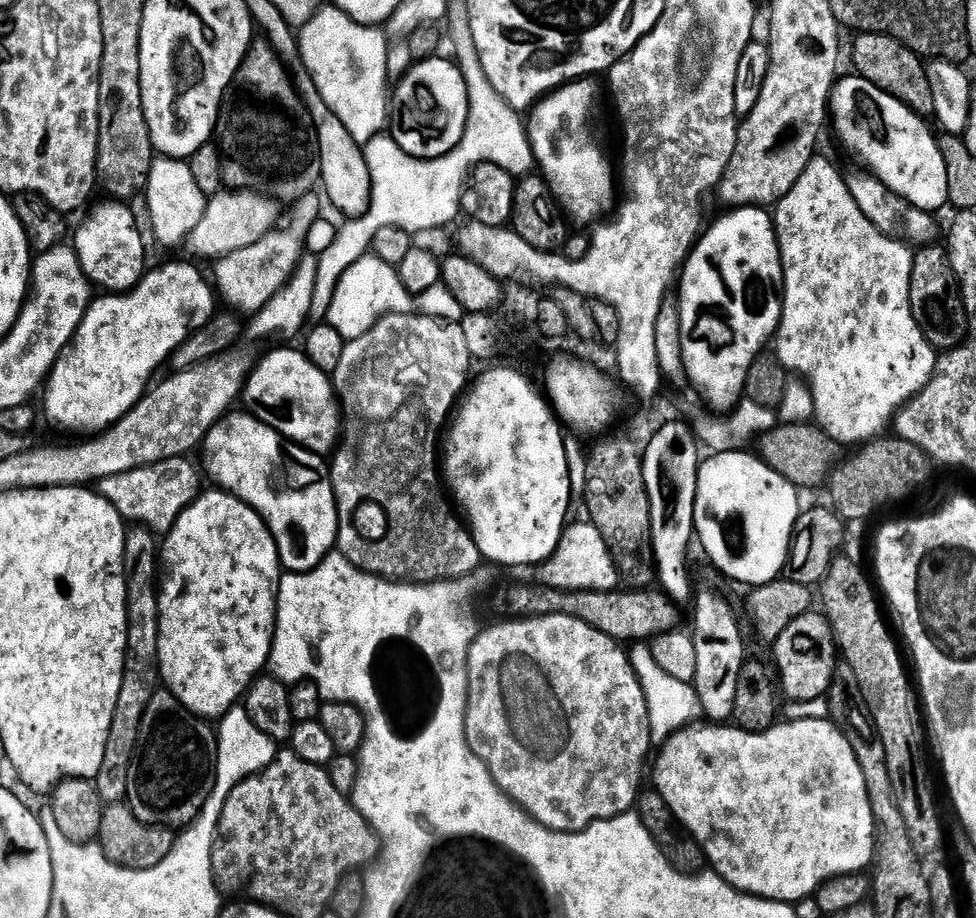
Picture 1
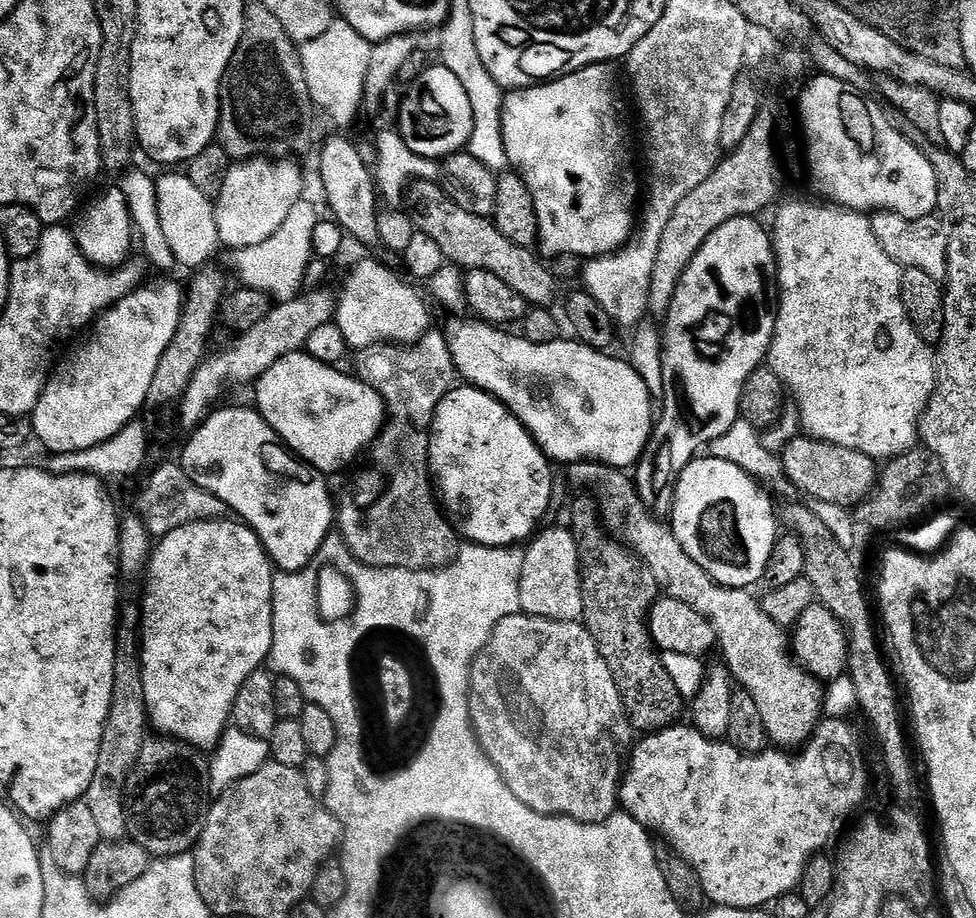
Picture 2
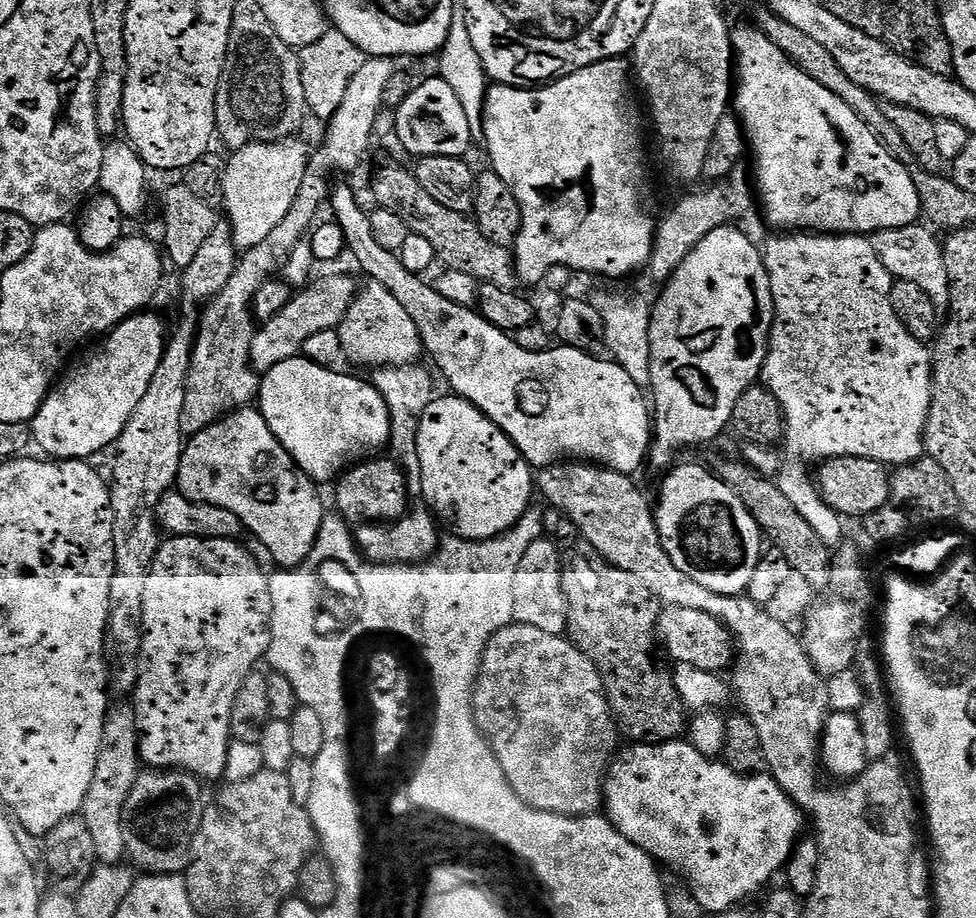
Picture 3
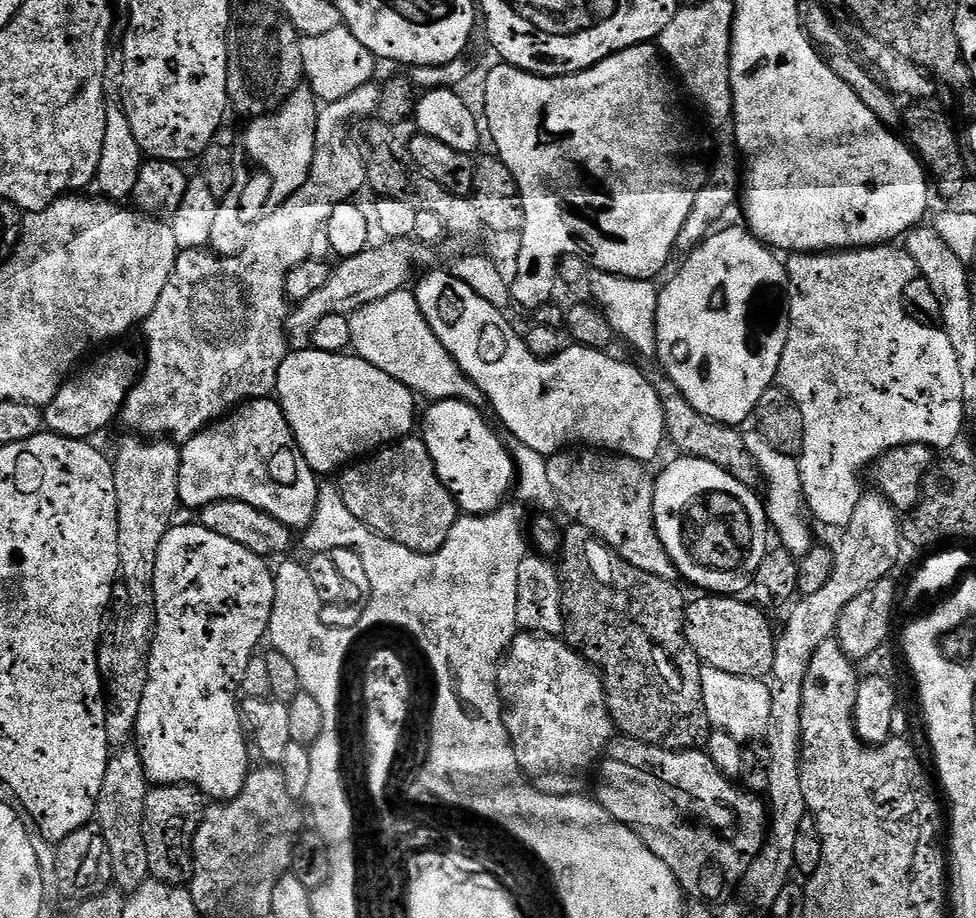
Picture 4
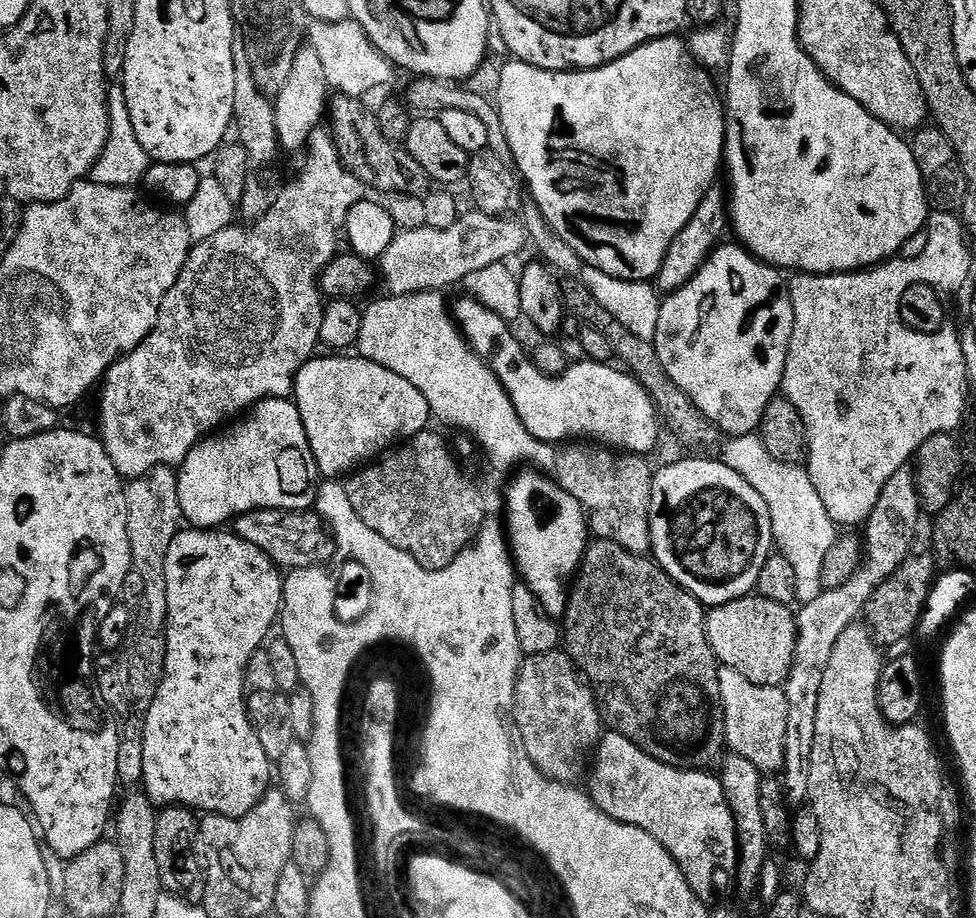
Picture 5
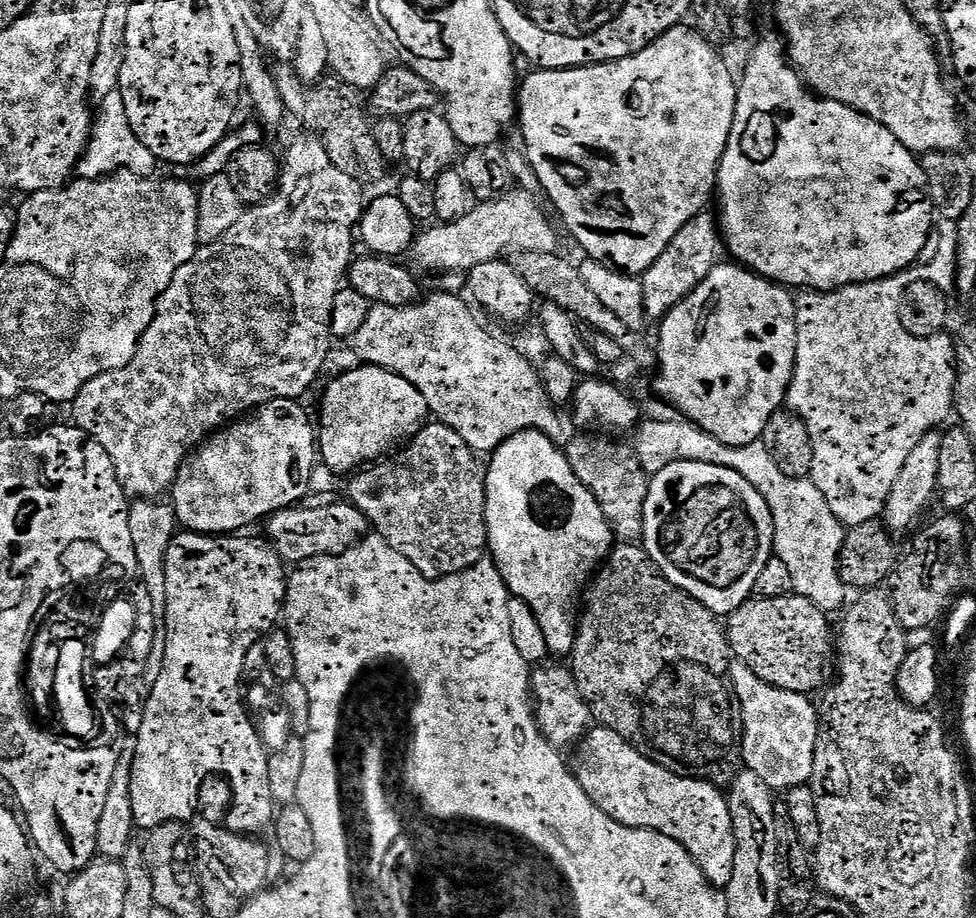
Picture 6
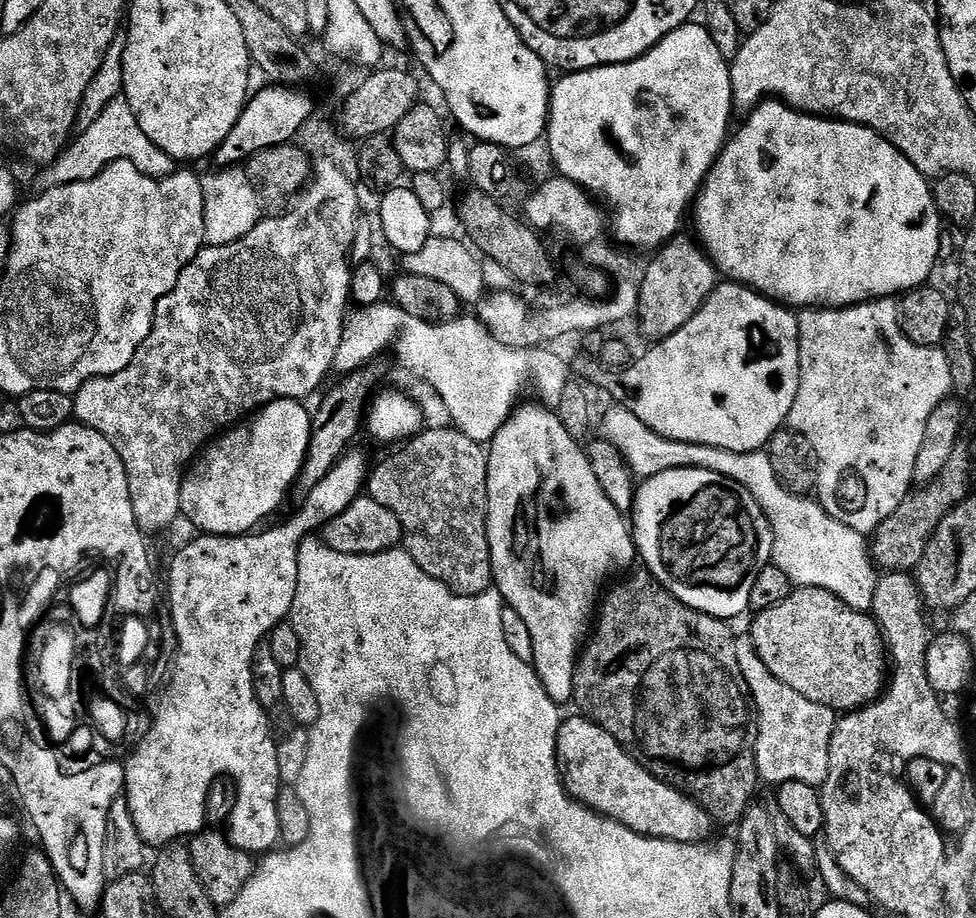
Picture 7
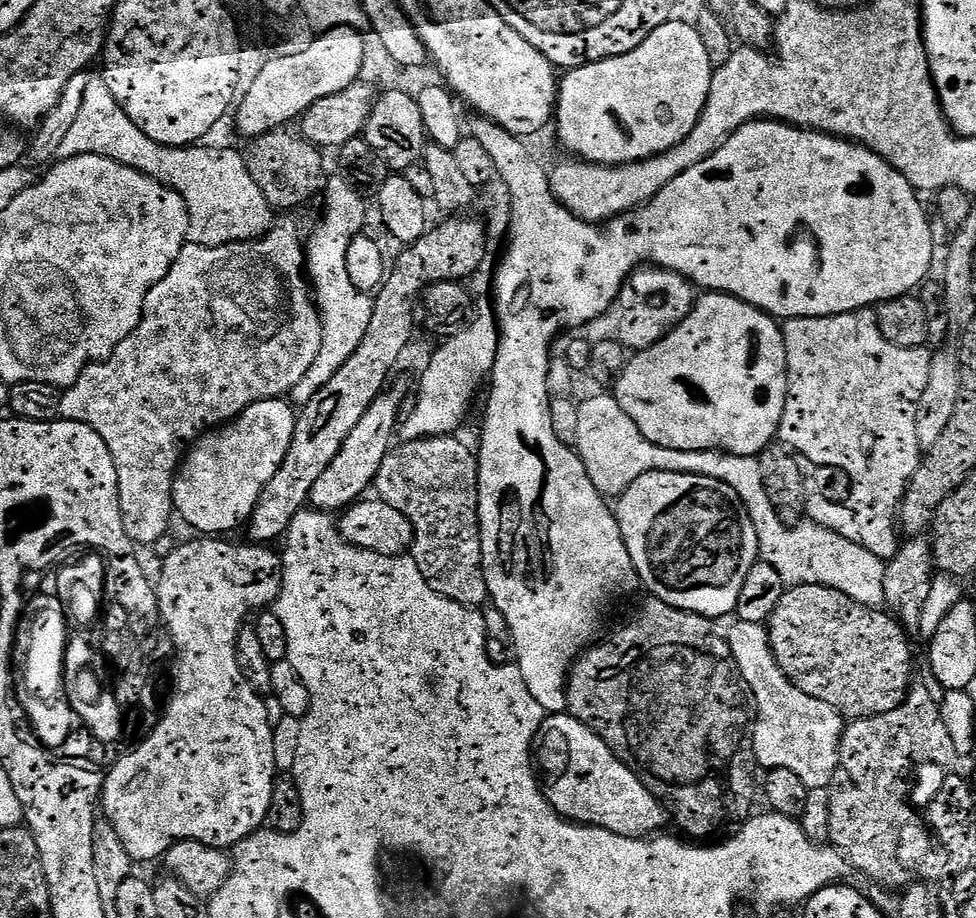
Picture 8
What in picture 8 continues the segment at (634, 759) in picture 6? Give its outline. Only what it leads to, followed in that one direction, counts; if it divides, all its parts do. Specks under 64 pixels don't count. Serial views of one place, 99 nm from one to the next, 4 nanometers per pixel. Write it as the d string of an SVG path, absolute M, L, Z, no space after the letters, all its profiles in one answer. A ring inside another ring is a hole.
M548 714L540 724L539 744L534 752L538 776L542 781L544 797L558 815L569 822L593 828L605 828L631 840L651 837L666 821L666 809L655 794L642 783L631 768L625 766L610 750L610 746L594 730L590 730L571 714Z

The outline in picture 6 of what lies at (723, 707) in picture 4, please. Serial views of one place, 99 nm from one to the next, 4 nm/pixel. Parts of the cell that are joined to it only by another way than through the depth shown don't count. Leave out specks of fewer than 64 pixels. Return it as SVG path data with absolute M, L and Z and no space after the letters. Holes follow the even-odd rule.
M740 670L734 676L730 688L738 705L738 724L742 729L739 745L743 767L758 774L773 790L807 785L814 770L816 739L820 736L821 717L817 705L812 705L805 693L775 688L747 670Z

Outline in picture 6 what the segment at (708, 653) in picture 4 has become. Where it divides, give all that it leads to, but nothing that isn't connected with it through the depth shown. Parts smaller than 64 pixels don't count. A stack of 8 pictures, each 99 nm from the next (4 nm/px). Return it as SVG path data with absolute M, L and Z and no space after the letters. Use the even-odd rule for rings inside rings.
M795 594L772 597L769 600L749 598L727 617L726 639L731 655L735 659L737 656L744 663L741 665L762 682L782 690L812 694L815 688L825 687L824 679L827 676L829 679L834 664L834 628L828 625L828 620L829 617L822 609Z

